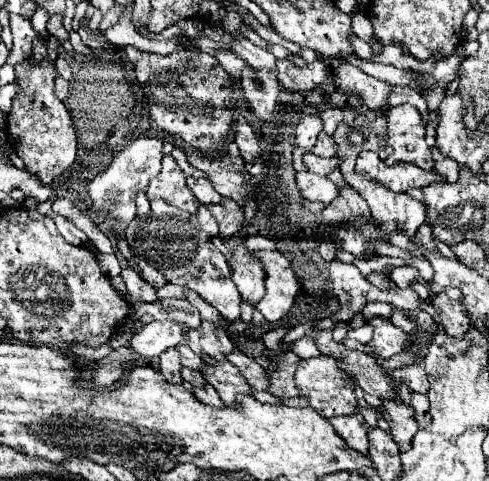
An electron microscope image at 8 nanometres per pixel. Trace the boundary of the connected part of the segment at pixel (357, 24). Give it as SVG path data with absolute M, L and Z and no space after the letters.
M357 6L351 12L351 20L353 20L353 32L369 45L373 54L380 54L383 48L379 48L377 41L371 37L373 36L373 26L369 20L369 16L365 14L365 10Z

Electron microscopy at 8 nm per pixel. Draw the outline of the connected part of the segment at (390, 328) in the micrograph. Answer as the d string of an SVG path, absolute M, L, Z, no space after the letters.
M375 318L375 320L369 320L369 324L375 328L375 334L373 334L373 340L369 346L375 348L375 352L383 352L383 358L391 358L393 354L401 352L403 348L415 344L401 328L393 326L391 320L385 320L385 318Z

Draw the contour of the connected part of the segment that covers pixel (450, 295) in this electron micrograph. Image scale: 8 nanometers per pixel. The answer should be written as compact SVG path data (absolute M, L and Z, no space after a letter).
M449 288L445 292L441 292L431 304L433 308L437 310L439 314L439 320L441 320L441 326L445 328L445 332L451 336L451 338L457 338L461 340L467 330L469 330L469 318L465 316L463 312L463 304L459 300L459 290L457 288Z

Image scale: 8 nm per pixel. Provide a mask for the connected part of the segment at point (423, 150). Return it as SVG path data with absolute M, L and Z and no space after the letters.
M401 104L387 110L385 142L393 148L393 154L385 160L389 166L411 162L423 170L433 168L431 148L425 142L425 122L415 106Z

